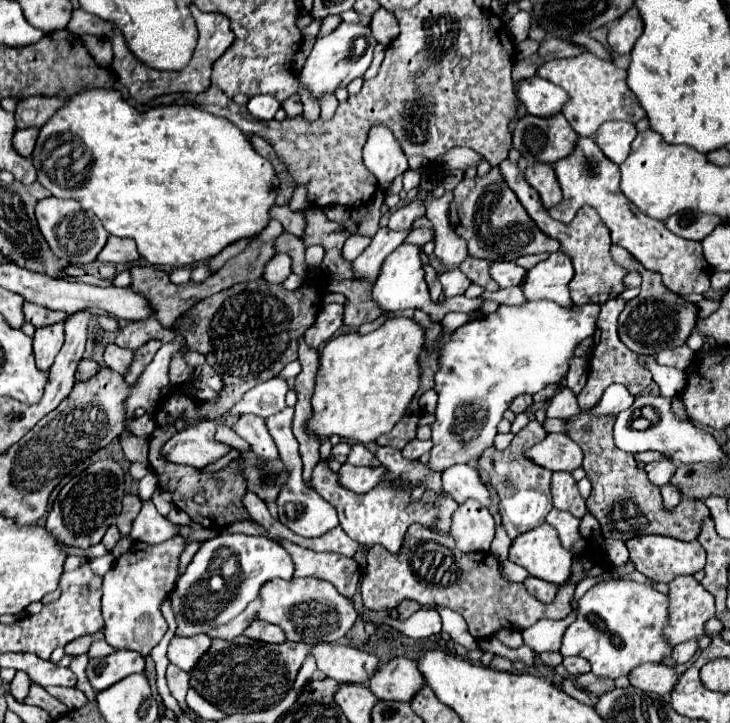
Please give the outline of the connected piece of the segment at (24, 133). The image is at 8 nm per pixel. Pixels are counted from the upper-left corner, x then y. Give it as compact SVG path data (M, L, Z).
M25 128L25 130L17 130L15 132L15 148L21 156L29 158L33 148L35 148L35 140L39 136L39 128Z

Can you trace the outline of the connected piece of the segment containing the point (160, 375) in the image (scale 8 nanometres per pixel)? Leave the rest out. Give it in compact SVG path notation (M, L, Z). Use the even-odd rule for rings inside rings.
M173 330L177 340L173 344L163 344L161 350L155 354L153 362L145 368L145 372L141 374L141 378L137 380L135 386L131 386L131 394L129 400L125 402L125 410L127 410L127 422L133 420L133 412L135 408L144 408L147 412L153 412L159 398L161 398L161 390L165 388L165 384L169 382L167 378L167 368L171 362L171 354L177 352L177 348L181 348L181 344L185 340L181 340L181 332Z

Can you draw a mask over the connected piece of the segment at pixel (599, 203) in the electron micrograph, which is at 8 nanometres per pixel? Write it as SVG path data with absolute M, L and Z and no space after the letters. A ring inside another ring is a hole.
M579 138L577 152L573 152L573 156L567 156L565 160L559 160L559 164L553 166L563 190L563 200L553 210L549 210L551 218L567 224L575 218L581 206L589 204L599 212L601 220L609 228L613 244L623 246L627 252L631 252L647 270L659 272L663 276L663 284L671 292L685 296L693 292L703 294L709 290L711 270L709 264L705 262L701 242L689 242L667 230L663 222L643 216L639 208L631 200L627 200L619 188L621 180L619 166L605 158L591 138Z

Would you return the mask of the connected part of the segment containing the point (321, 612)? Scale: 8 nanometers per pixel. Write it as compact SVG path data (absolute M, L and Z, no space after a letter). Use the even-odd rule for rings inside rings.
M273 578L261 586L259 596L253 602L249 602L249 606L239 616L235 616L229 624L213 628L209 636L221 638L221 640L233 640L235 636L243 634L243 630L257 618L261 622L281 626L287 640L291 642L331 644L343 638L351 630L351 626L357 620L357 612L353 608L353 602L345 600L345 596L341 596L329 582L299 580L299 578L293 578L293 580Z

